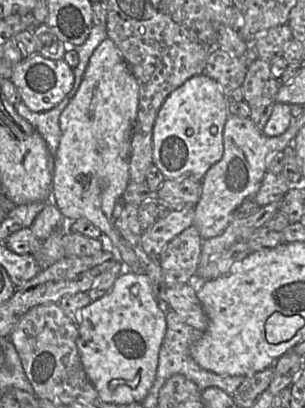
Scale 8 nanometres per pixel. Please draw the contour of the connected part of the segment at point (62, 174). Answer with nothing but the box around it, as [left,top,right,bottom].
[48,37,151,273]

